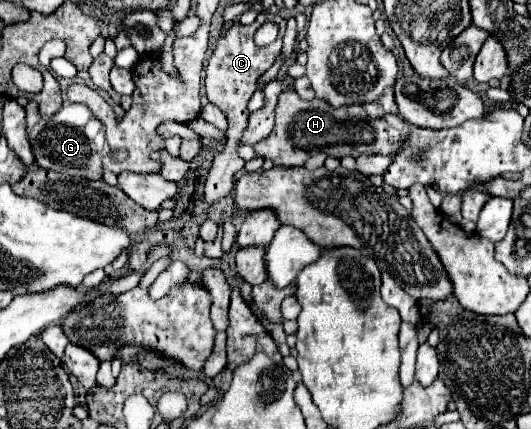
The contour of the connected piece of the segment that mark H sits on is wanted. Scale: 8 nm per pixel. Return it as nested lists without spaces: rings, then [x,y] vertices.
[[[288,90],[288,92],[282,92],[278,98],[274,130],[270,132],[270,136],[254,144],[254,152],[264,160],[272,160],[274,166],[302,166],[312,154],[318,154],[318,152],[324,152],[338,160],[342,156],[358,158],[360,154],[394,154],[402,150],[408,136],[410,136],[410,126],[398,114],[386,114],[384,118],[370,118],[362,108],[362,104],[346,104],[346,106],[334,108],[326,100],[318,100],[318,98],[302,100],[294,90]]]

